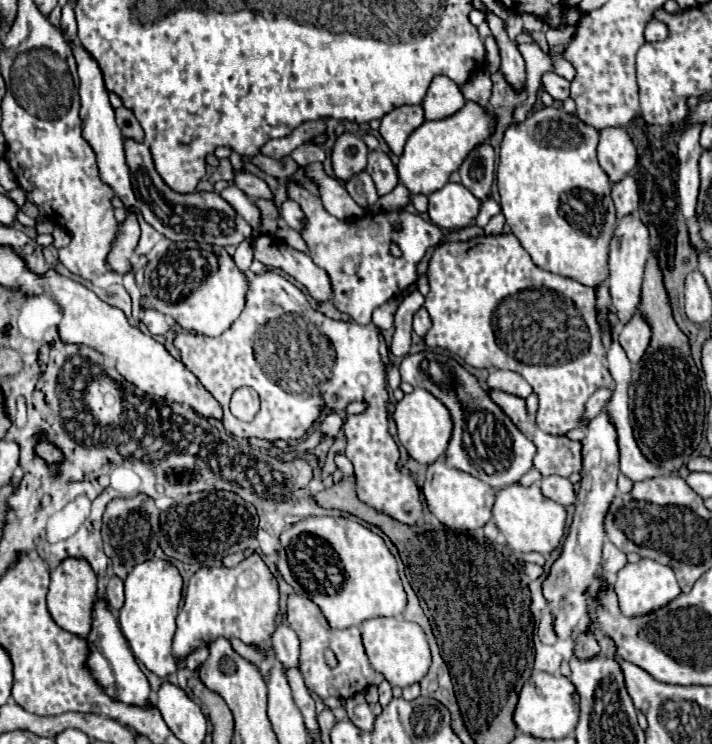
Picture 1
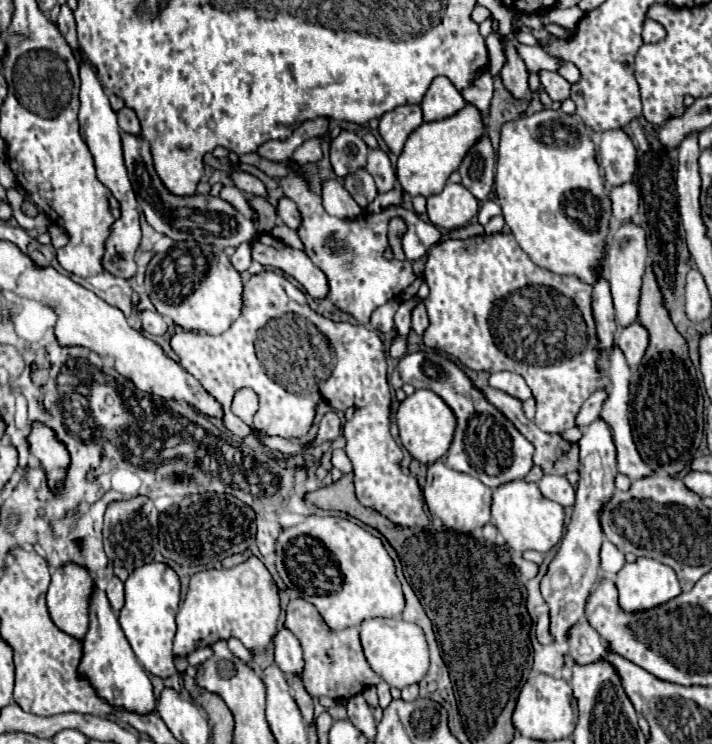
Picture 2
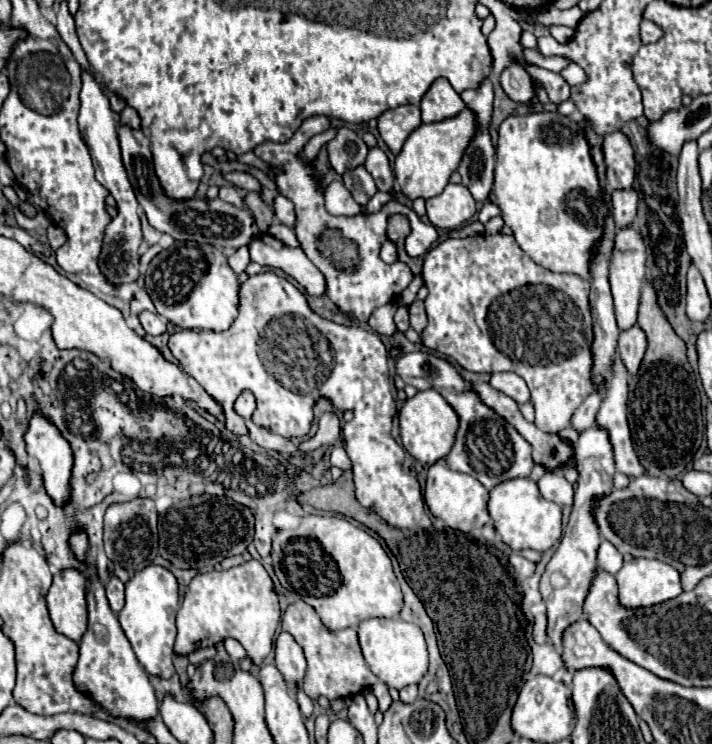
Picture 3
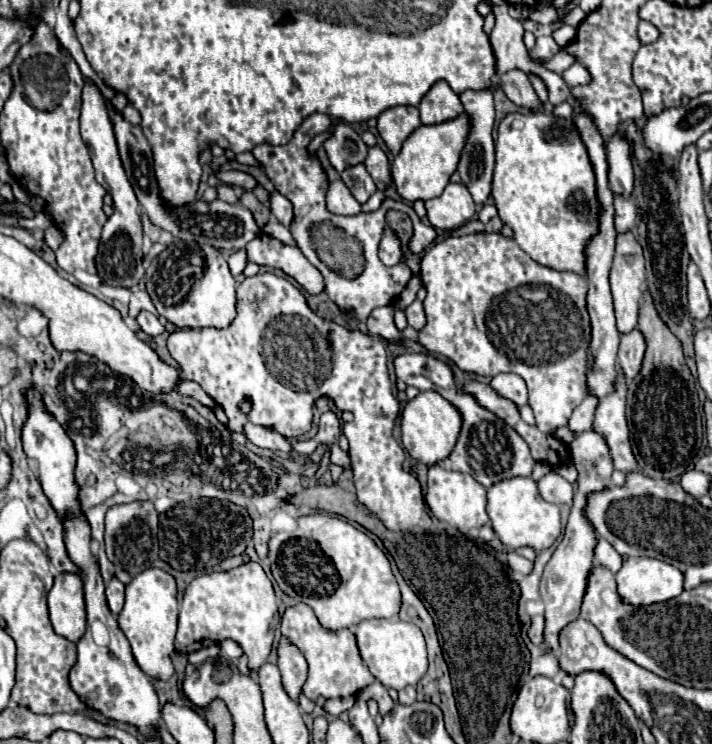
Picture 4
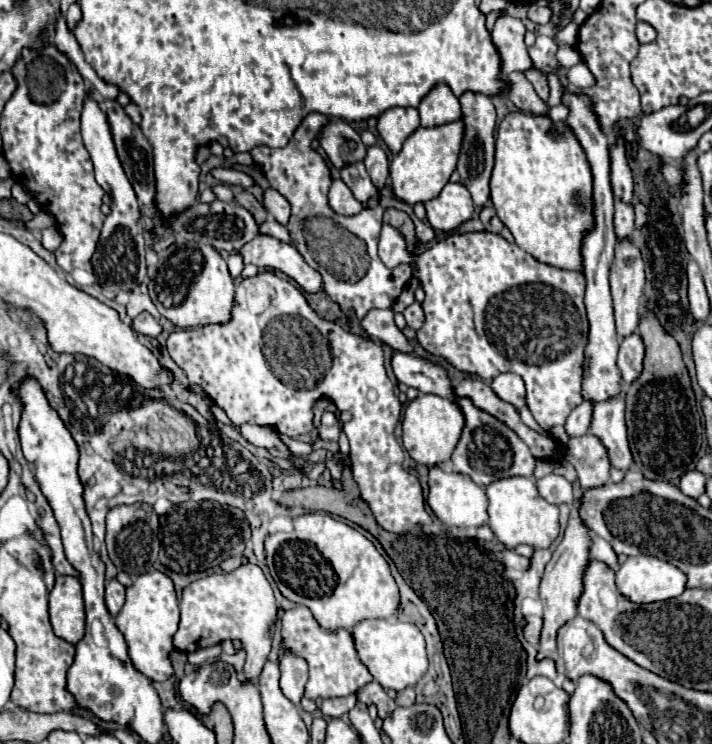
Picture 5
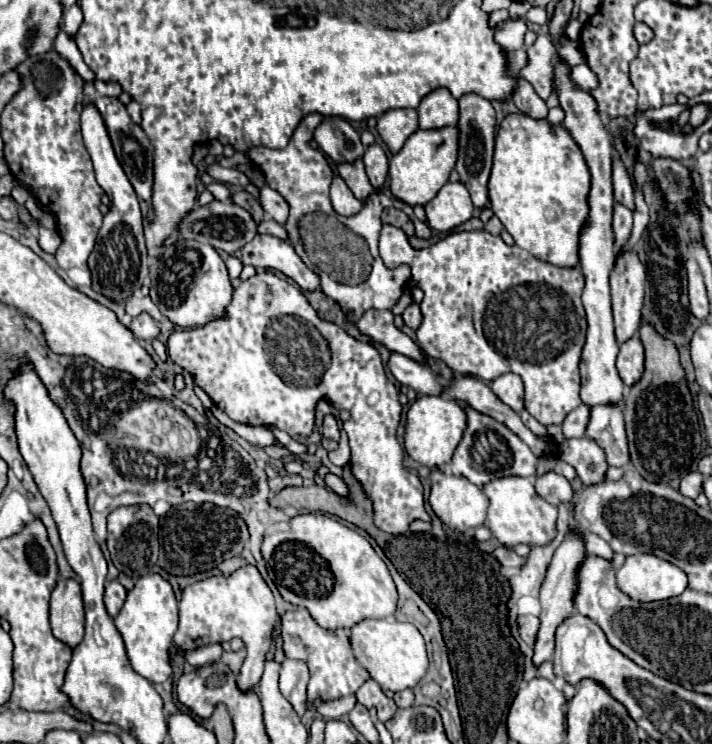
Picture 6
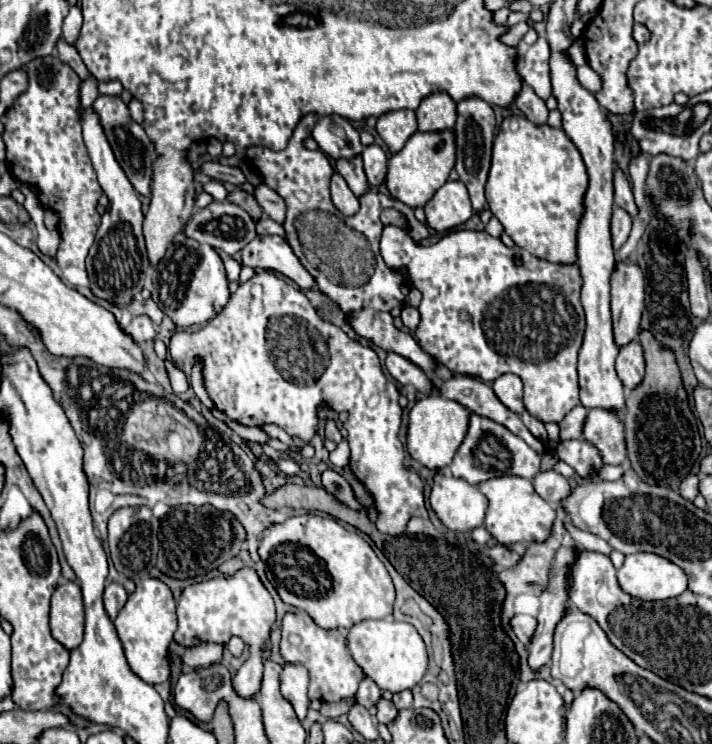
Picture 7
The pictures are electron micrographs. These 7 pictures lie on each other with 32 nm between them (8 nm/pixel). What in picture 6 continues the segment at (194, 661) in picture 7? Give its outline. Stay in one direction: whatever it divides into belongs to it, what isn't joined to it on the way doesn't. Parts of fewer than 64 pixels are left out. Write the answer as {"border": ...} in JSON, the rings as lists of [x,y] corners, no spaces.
{"border":[[[208,644],[208,646],[200,646],[196,650],[188,650],[186,652],[186,662],[194,668],[198,666],[206,666],[212,662],[218,662],[222,656],[222,646],[220,644]]]}

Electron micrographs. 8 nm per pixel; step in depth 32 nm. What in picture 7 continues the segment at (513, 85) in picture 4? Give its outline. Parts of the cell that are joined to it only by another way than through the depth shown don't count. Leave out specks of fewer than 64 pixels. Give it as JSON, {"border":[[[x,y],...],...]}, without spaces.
{"border":[[[524,84],[522,90],[520,90],[520,94],[516,96],[516,108],[518,108],[530,122],[534,122],[536,126],[546,124],[546,120],[548,120],[548,108],[546,108],[544,100],[540,100],[528,84]]]}

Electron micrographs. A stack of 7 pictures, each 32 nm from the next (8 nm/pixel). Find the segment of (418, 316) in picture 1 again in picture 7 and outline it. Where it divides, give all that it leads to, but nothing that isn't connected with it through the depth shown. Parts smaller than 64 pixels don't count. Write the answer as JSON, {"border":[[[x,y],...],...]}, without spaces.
{"border":[[[406,306],[406,308],[402,310],[400,318],[402,318],[404,326],[406,326],[406,328],[410,328],[410,330],[414,330],[414,328],[418,326],[418,322],[420,322],[420,314],[418,314],[418,310],[416,310],[416,308],[412,308],[412,306]]]}

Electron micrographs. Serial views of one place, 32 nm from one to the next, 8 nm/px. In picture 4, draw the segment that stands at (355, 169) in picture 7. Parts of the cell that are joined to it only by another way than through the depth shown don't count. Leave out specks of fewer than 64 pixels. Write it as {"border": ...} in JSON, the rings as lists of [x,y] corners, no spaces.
{"border":[[[356,164],[356,166],[346,168],[346,170],[342,172],[342,180],[344,180],[344,184],[350,188],[352,196],[354,196],[360,204],[364,204],[364,202],[376,192],[376,186],[374,186],[370,174],[366,172],[364,164]]]}

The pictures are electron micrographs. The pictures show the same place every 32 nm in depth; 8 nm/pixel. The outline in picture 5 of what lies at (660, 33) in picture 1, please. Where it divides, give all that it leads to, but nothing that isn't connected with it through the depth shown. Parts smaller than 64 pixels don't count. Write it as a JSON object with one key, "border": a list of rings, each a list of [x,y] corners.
{"border":[[[638,22],[638,26],[636,26],[636,36],[638,36],[638,42],[640,42],[640,44],[646,44],[646,42],[652,42],[652,40],[656,38],[656,30],[654,30],[650,24]]]}

